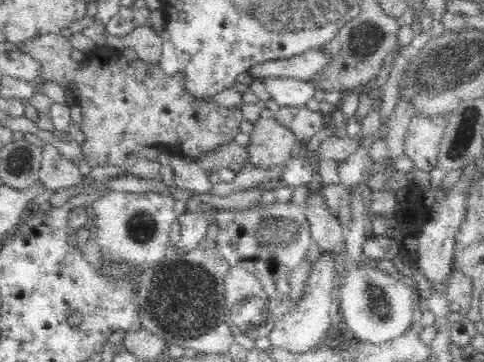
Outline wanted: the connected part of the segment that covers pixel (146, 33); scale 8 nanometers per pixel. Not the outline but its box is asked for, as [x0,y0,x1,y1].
[105,24,163,65]

